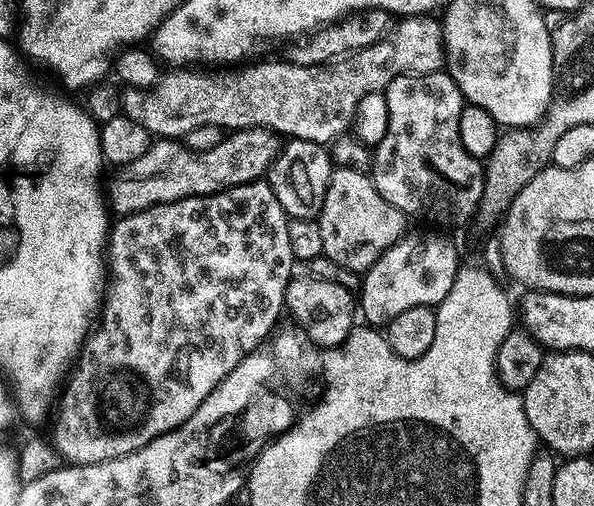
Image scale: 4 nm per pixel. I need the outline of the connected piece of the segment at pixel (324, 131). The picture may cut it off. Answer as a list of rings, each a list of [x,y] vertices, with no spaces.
[[[404,16],[382,40],[322,66],[297,66],[292,60],[262,62],[258,66],[248,67],[237,78],[232,74],[225,78],[215,78],[212,75],[215,73],[212,72],[180,68],[175,72],[168,72],[172,74],[165,73],[147,93],[125,89],[120,96],[120,105],[130,120],[138,120],[148,129],[149,134],[160,140],[180,140],[202,124],[214,124],[232,132],[246,130],[249,126],[264,126],[289,139],[301,138],[331,144],[340,135],[349,133],[362,96],[387,90],[388,85],[403,74],[439,74],[445,69],[444,58],[446,59],[446,43],[441,19],[436,16]]]

